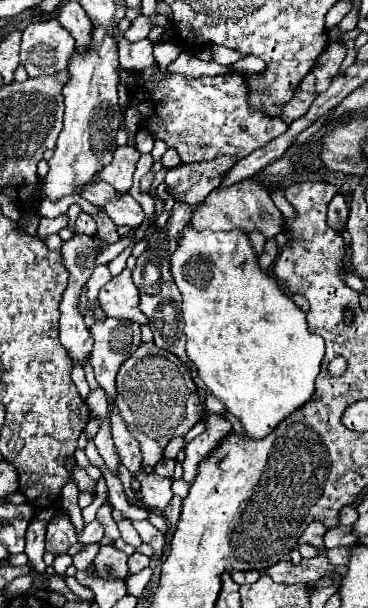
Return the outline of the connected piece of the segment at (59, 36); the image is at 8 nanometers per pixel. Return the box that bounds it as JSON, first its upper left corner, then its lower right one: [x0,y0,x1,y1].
[20,19,74,77]

